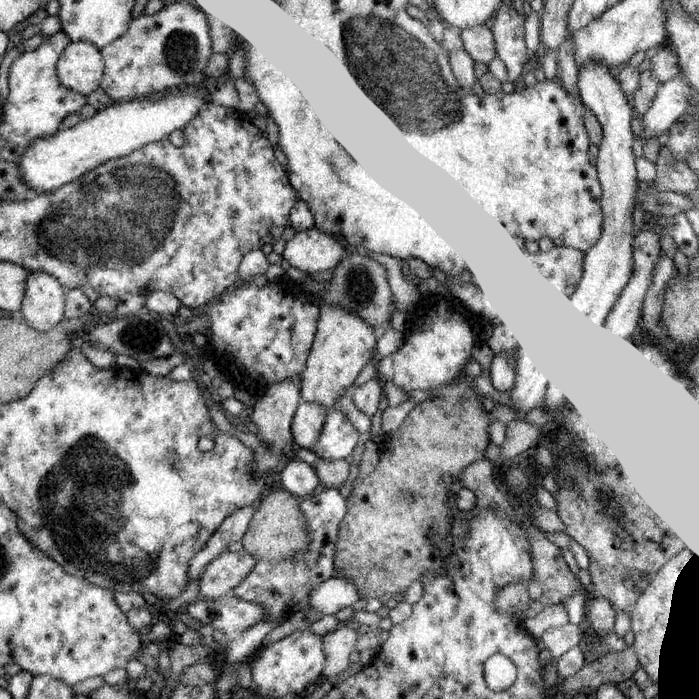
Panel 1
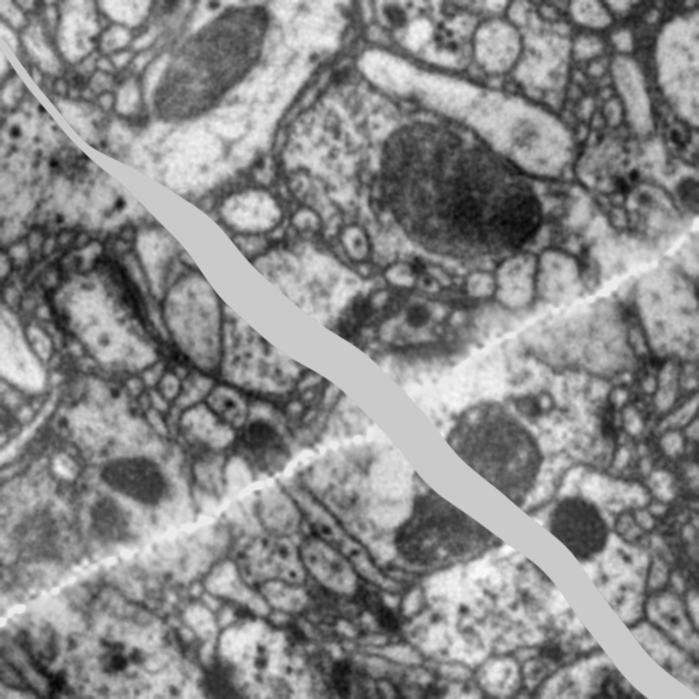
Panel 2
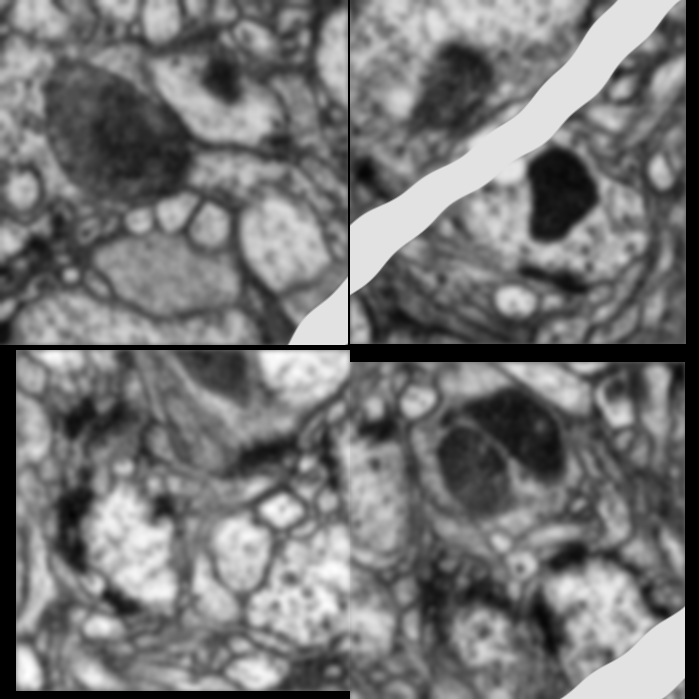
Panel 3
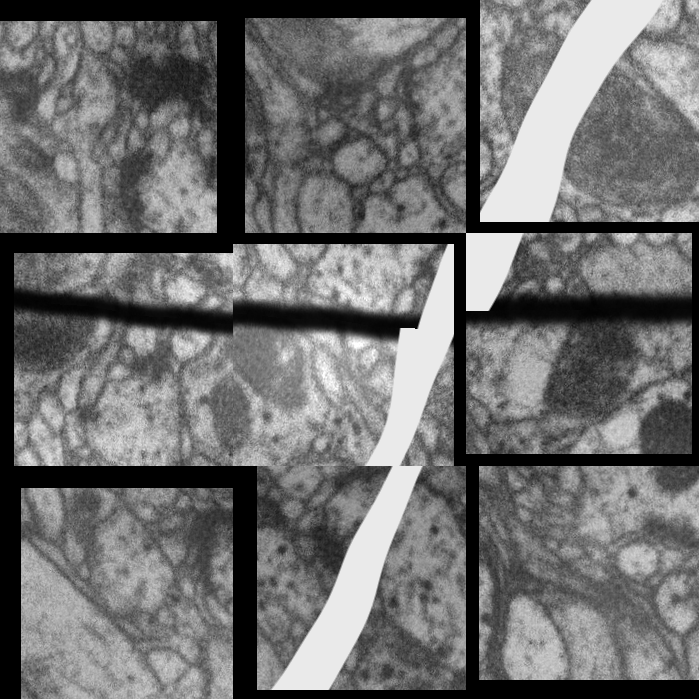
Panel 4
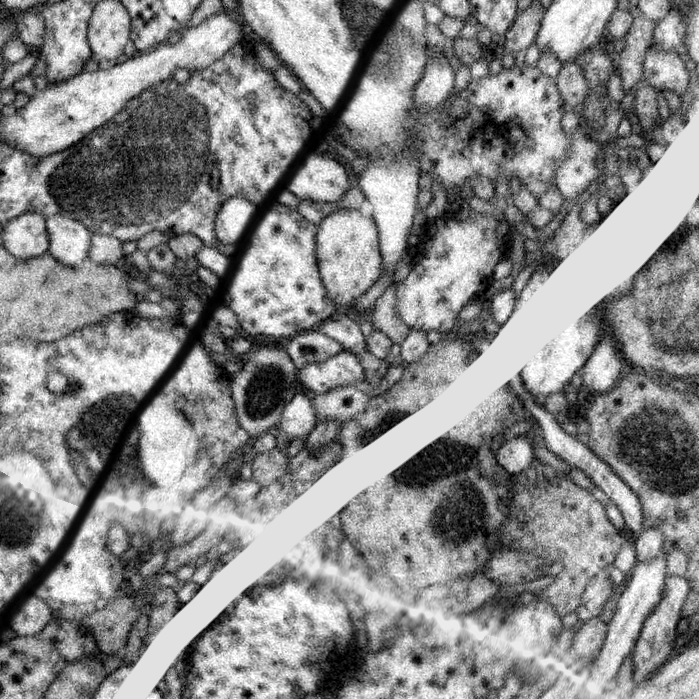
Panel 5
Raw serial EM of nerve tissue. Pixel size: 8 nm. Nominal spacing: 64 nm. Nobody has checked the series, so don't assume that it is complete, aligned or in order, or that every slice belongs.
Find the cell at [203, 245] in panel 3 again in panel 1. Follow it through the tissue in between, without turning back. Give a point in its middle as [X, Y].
[3, 284]

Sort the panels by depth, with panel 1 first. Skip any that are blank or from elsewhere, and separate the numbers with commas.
1, 2, 5, 4, 3

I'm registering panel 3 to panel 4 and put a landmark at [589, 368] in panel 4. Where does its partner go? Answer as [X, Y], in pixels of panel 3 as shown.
[453, 89]

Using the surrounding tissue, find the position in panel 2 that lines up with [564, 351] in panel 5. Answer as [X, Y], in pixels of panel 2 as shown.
[14, 360]

